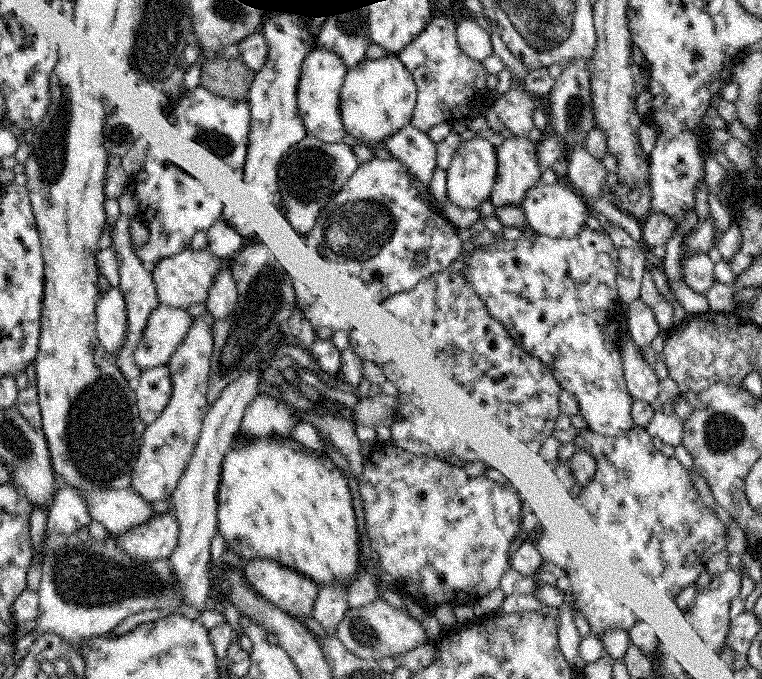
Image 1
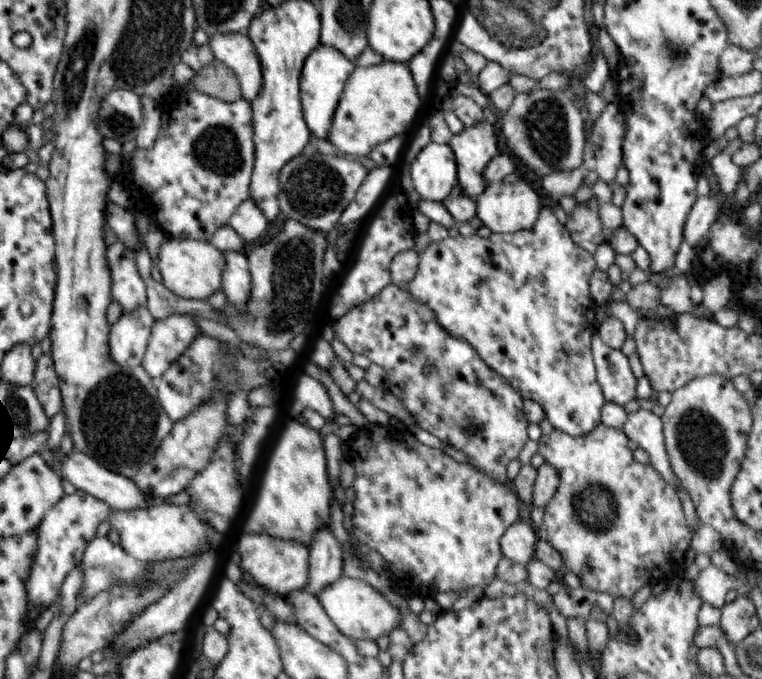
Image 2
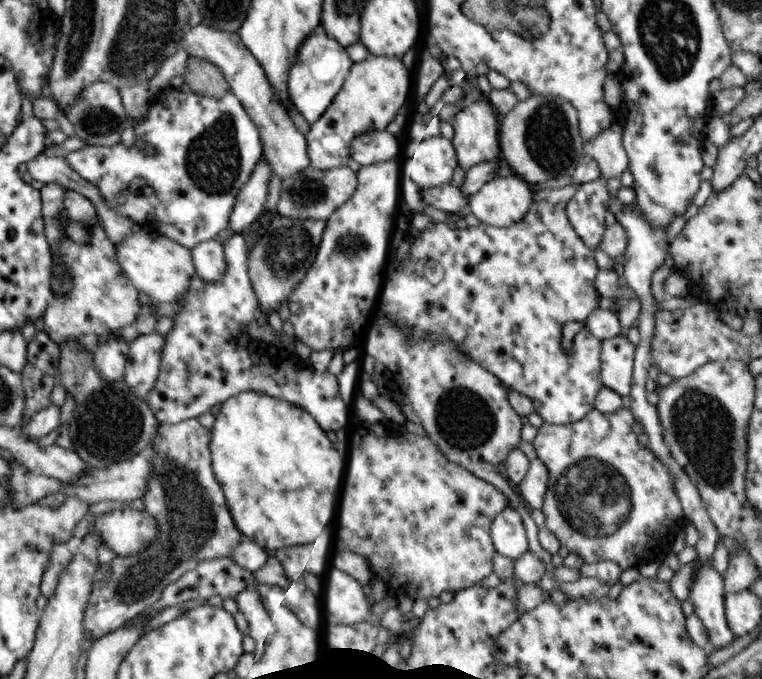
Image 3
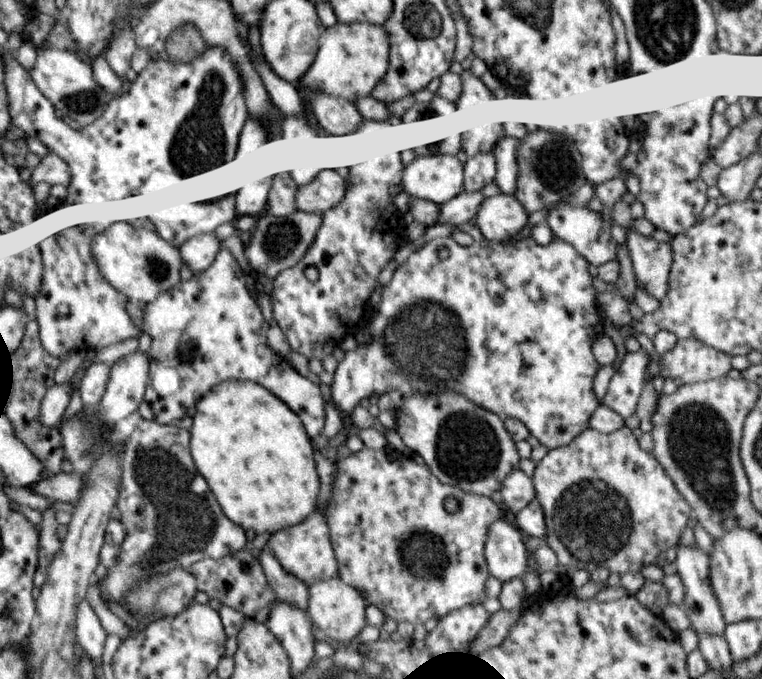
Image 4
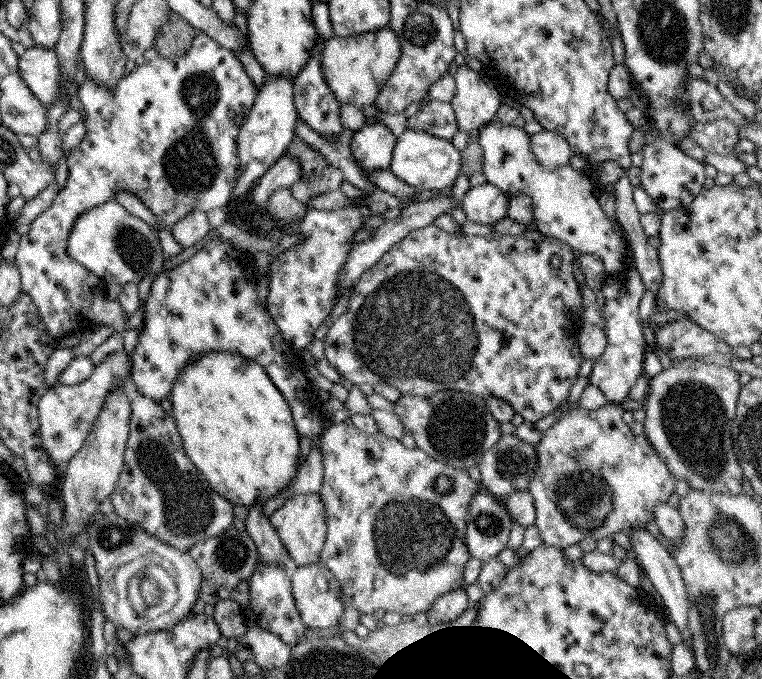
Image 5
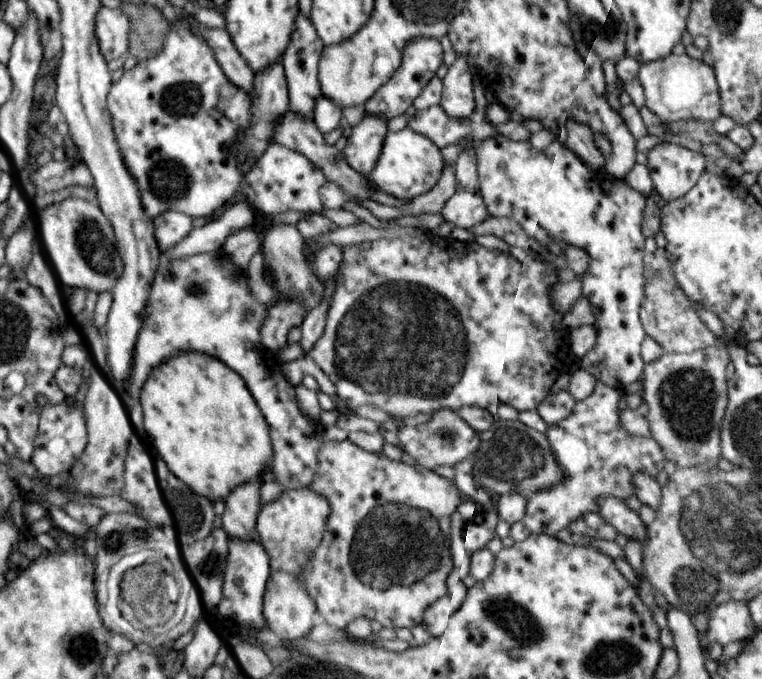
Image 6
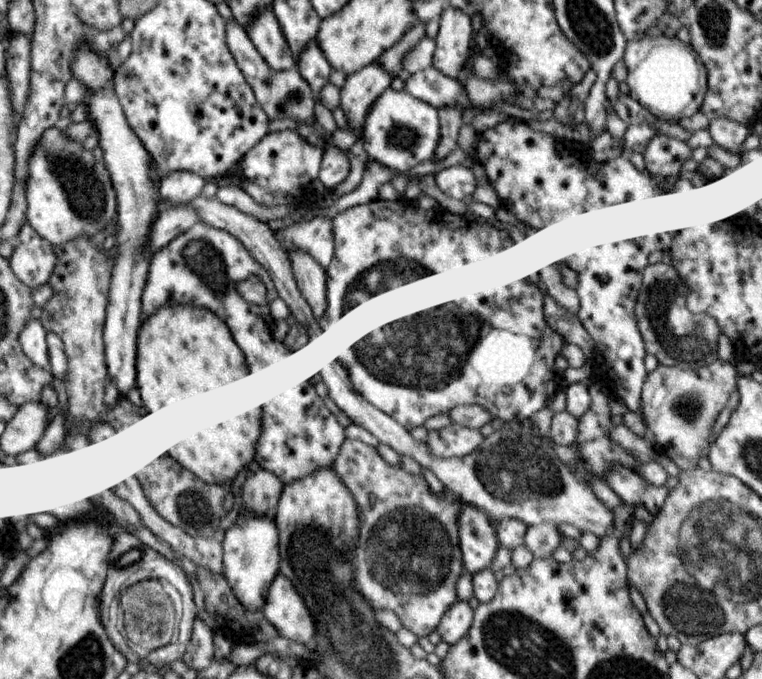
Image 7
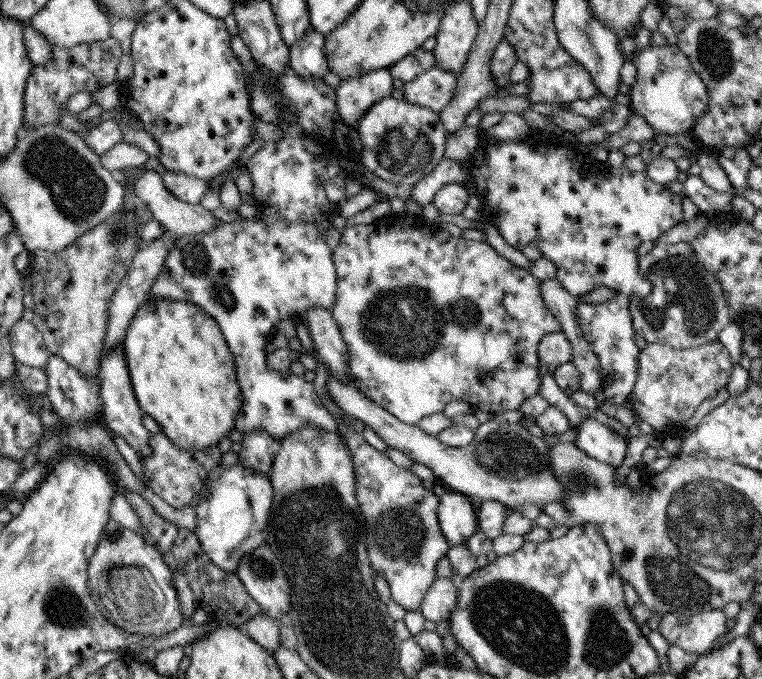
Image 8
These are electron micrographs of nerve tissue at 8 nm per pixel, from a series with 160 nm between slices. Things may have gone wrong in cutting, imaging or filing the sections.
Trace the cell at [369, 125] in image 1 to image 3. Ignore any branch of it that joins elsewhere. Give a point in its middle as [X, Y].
[373, 95]

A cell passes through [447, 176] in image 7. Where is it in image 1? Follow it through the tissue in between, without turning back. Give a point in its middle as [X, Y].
[553, 211]

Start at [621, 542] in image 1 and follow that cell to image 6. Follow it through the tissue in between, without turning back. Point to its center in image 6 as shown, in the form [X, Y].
[598, 459]

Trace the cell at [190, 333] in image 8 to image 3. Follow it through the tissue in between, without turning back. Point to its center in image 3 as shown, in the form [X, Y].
[284, 482]

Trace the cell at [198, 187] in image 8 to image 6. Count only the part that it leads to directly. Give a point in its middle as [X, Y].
[170, 229]

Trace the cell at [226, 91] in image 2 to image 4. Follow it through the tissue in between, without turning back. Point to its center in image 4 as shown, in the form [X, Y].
[187, 45]

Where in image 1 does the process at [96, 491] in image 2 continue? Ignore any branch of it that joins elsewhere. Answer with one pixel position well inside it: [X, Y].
[121, 511]

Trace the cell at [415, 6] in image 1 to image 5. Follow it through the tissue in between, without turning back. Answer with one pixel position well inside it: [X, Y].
[358, 5]

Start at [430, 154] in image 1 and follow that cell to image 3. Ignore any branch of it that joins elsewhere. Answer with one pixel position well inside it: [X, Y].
[373, 148]

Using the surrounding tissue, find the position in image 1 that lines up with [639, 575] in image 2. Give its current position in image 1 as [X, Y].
[654, 566]

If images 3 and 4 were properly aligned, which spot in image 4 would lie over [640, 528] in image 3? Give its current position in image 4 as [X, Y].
[644, 553]

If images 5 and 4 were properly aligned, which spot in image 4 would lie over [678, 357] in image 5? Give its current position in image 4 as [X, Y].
[681, 370]

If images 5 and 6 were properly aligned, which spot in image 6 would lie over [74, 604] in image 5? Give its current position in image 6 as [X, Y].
[79, 609]

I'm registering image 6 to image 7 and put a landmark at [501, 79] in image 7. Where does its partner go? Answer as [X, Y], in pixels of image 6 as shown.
[502, 106]

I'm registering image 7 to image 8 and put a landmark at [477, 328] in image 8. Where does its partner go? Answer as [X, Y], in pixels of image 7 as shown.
[481, 338]

